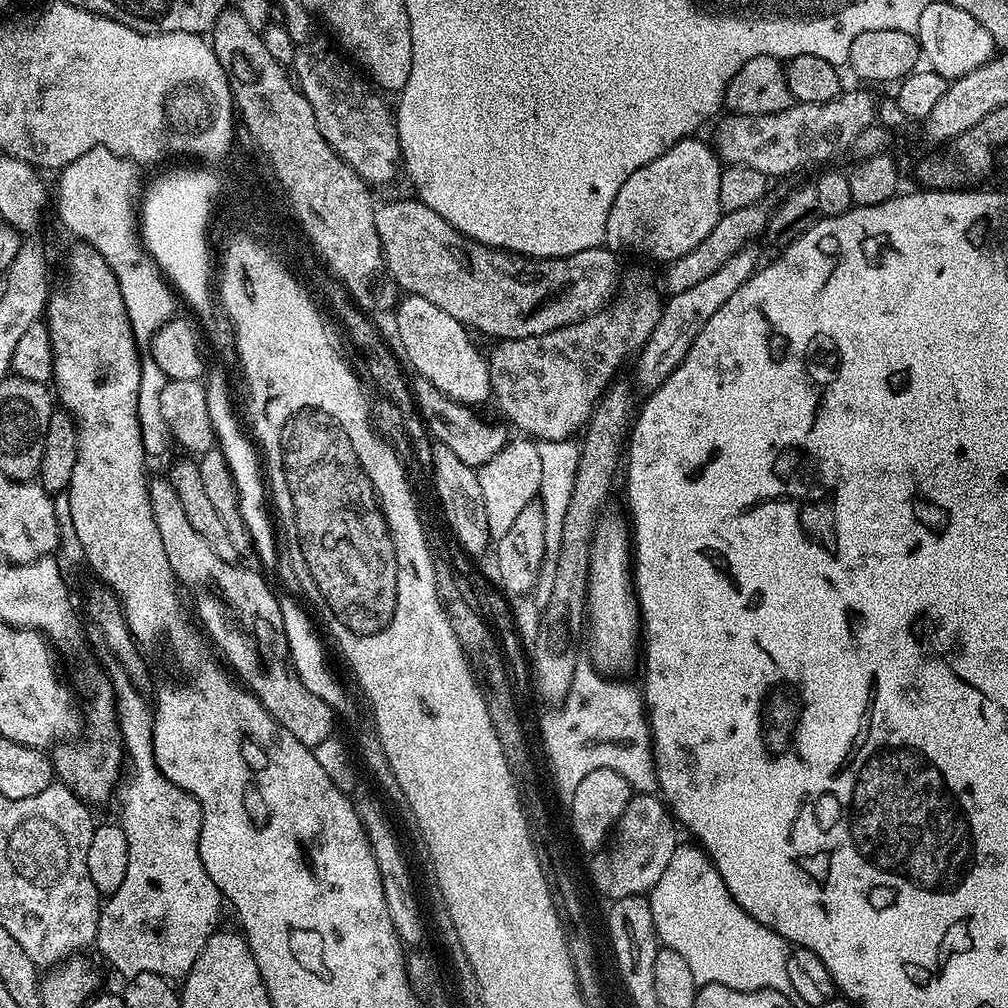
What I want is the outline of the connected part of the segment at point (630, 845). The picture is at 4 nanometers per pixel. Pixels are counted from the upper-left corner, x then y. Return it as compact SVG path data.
M633 795L632 801L628 803L626 810L622 810L620 819L616 821L610 843L592 856L590 884L593 884L608 902L651 893L665 873L678 845L676 828L678 829L677 821L659 795Z

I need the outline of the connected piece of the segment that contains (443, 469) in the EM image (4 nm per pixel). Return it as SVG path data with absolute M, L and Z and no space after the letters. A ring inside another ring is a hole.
M436 442L432 446L434 473L434 489L438 497L439 507L443 511L443 519L447 527L456 537L460 547L472 558L477 558L484 551L489 551L493 539L486 522L486 502L482 502L482 486L478 486L478 471L466 466L450 446Z

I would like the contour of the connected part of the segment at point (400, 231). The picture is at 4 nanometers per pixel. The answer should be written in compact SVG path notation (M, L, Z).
M419 198L411 199L396 200L376 209L375 228L383 246L385 269L403 293L434 302L438 310L446 310L450 318L473 333L493 336L496 342L541 336L601 312L621 287L622 279L616 269L617 257L607 247L578 250L578 254L549 260L533 260L531 256L517 256L515 252L488 248L469 236L463 236L446 222L446 218L442 218L442 214L434 214L434 210Z

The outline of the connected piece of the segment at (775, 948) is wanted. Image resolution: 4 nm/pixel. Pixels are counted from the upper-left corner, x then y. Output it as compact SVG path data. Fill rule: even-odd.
M706 854L697 858L696 872L688 864L682 865L680 872L684 896L653 895L652 924L659 943L682 954L690 970L694 970L697 985L721 984L743 992L769 988L795 997L788 969L788 941L738 906Z

